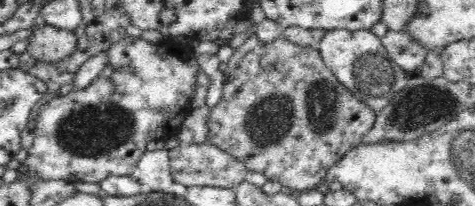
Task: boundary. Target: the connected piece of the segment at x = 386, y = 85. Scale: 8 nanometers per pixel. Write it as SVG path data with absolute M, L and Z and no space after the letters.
M328 29L318 48L325 66L337 77L337 81L376 113L390 105L394 96L406 87L406 71L388 57L380 36L374 35L371 29Z

